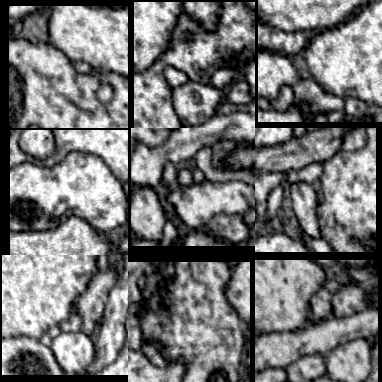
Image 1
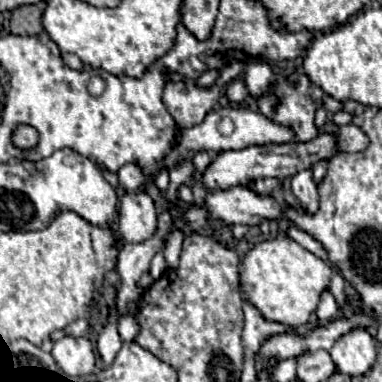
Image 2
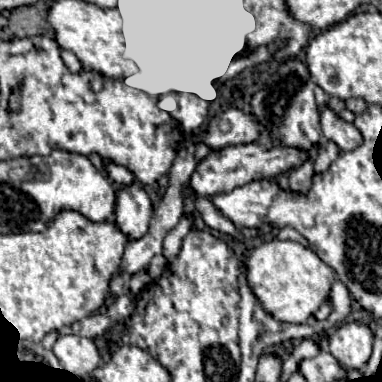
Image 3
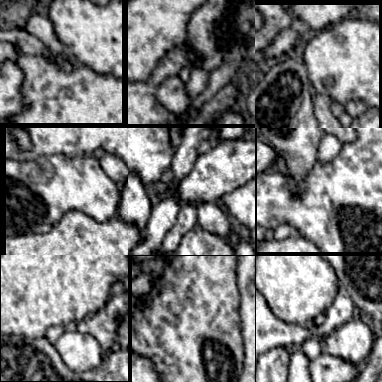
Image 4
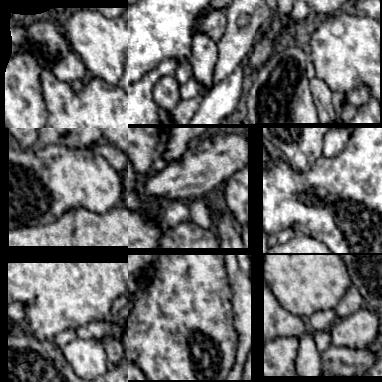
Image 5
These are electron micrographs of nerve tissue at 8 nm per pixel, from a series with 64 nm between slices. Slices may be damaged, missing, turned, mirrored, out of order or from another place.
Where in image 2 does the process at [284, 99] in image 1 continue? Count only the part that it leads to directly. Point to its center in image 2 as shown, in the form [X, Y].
[290, 104]

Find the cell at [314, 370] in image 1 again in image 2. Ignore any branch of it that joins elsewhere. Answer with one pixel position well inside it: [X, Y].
[313, 368]

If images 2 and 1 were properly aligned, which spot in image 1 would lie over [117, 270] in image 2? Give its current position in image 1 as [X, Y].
[119, 263]

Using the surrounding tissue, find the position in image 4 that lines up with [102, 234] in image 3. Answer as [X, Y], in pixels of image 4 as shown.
[107, 234]

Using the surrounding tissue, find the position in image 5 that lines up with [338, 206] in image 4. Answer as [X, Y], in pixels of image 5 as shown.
[344, 207]

